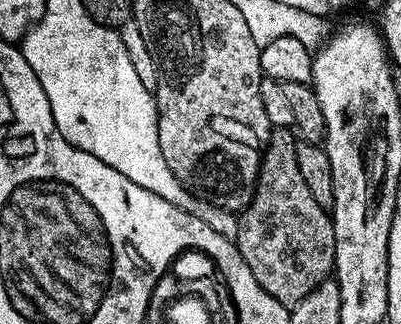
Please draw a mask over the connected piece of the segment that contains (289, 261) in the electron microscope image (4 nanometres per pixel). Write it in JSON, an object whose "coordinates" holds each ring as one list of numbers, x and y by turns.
{"coordinates":[[289,127,271,131,258,171,253,199,241,211,234,243,252,269,252,276,274,299,288,308,335,273,340,239,334,235,334,219,327,207,316,204,297,167,298,140]]}

